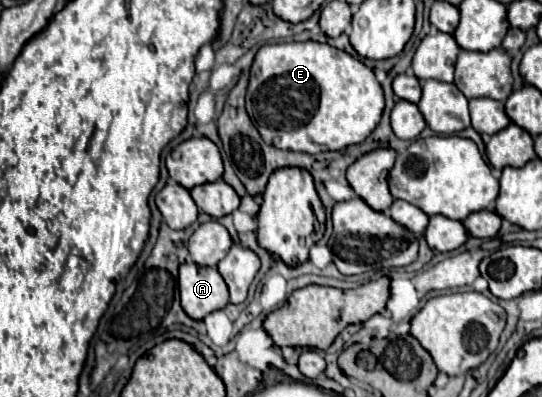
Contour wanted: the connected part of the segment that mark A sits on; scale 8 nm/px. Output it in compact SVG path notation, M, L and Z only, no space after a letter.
M184 262L180 266L178 290L184 312L194 320L202 320L206 314L228 304L228 286L216 266L194 266L194 262Z

